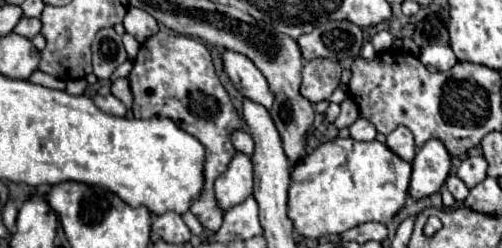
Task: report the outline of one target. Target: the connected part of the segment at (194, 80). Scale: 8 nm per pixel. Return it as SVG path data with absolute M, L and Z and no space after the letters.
M161 28L141 44L137 58L133 60L133 70L129 72L129 86L133 94L133 114L137 118L151 118L155 114L171 118L179 128L205 146L205 190L201 198L193 202L191 212L199 218L205 230L217 232L223 222L223 210L215 200L213 182L225 172L229 158L235 154L235 148L229 142L229 132L241 126L241 118L215 74L209 50L193 36Z

